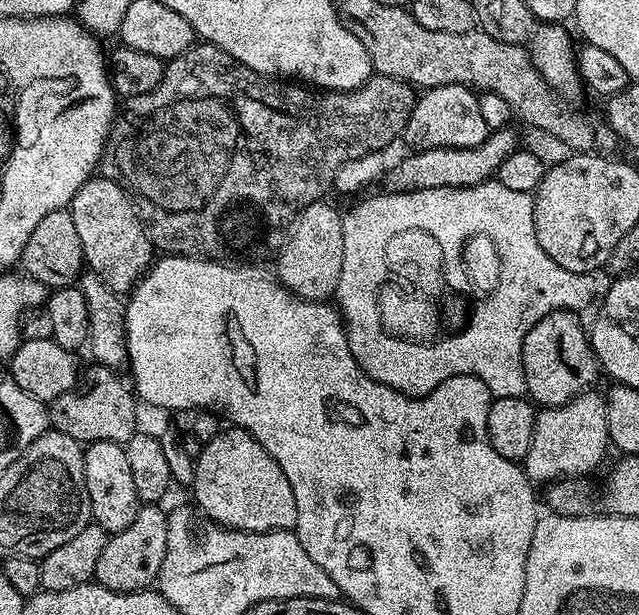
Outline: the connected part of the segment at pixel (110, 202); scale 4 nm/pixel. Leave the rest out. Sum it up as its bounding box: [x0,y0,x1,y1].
[70,177,154,297]

